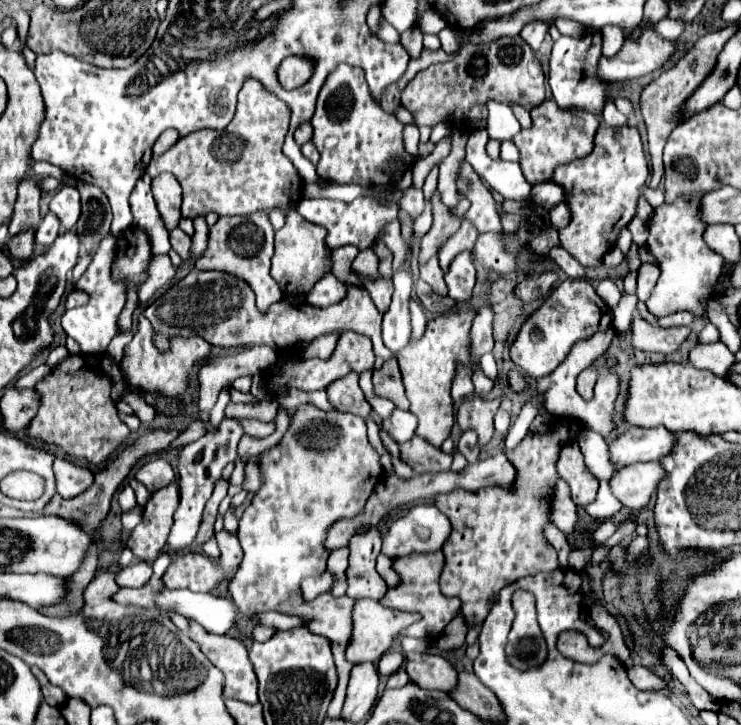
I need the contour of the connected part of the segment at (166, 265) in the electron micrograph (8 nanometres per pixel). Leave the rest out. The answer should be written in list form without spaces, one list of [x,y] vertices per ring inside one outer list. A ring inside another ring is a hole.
[[[154,256],[152,262],[150,262],[150,276],[148,276],[148,282],[142,284],[140,292],[138,292],[138,300],[141,303],[147,303],[152,299],[152,296],[166,284],[174,278],[176,270],[174,266],[170,264],[170,258],[168,256]]]

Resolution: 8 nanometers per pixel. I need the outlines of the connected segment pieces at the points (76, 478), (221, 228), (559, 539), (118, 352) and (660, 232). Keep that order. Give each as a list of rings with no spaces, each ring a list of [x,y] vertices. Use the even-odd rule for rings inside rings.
[[[58,458],[56,480],[58,480],[58,494],[64,498],[72,498],[92,486],[94,472],[88,466],[70,462],[66,458]]]
[[[258,210],[246,216],[226,216],[220,218],[208,232],[208,248],[194,260],[194,268],[198,270],[222,270],[230,272],[242,280],[246,280],[254,294],[256,304],[262,312],[278,300],[282,300],[284,292],[270,276],[270,258],[274,252],[274,228],[268,220],[268,212]]]
[[[546,524],[544,526],[544,538],[548,540],[548,544],[554,546],[554,550],[558,552],[558,564],[564,568],[568,566],[568,554],[570,554],[570,544],[566,542],[566,536],[554,526],[554,524]]]
[[[120,332],[109,343],[106,349],[106,355],[111,357],[117,363],[120,363],[126,346],[130,343],[134,336],[134,332]]]
[[[686,200],[662,204],[654,210],[650,218],[648,248],[660,260],[662,274],[656,288],[652,290],[652,296],[646,300],[646,306],[656,318],[668,316],[680,310],[702,314],[702,310],[698,308],[698,302],[702,298],[712,298],[716,292],[716,280],[722,272],[724,260],[722,256],[712,252],[702,240],[702,232],[706,224],[698,218],[698,208],[696,208],[698,204],[700,202],[686,202]],[[682,258],[684,258],[684,270],[682,270]]]

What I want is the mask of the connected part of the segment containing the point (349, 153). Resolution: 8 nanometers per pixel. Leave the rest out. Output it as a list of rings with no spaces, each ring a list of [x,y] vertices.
[[[340,64],[326,76],[310,124],[314,128],[312,144],[320,152],[316,170],[322,180],[330,180],[336,184],[356,182],[364,188],[394,188],[388,160],[396,156],[406,164],[412,162],[404,150],[404,124],[394,114],[384,112],[372,100],[368,84],[364,80],[364,72],[360,72],[360,68]]]

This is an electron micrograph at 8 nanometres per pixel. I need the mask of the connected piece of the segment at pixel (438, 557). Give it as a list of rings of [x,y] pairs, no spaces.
[[[428,552],[428,554],[412,554],[412,556],[402,556],[392,560],[392,570],[400,576],[400,584],[394,588],[388,588],[388,592],[380,598],[382,606],[402,610],[402,612],[416,612],[422,616],[420,622],[404,628],[396,636],[396,640],[402,640],[404,636],[414,636],[414,638],[436,638],[440,632],[446,628],[446,624],[460,612],[460,600],[456,598],[446,598],[440,594],[438,588],[438,578],[444,568],[444,556],[442,552]]]

